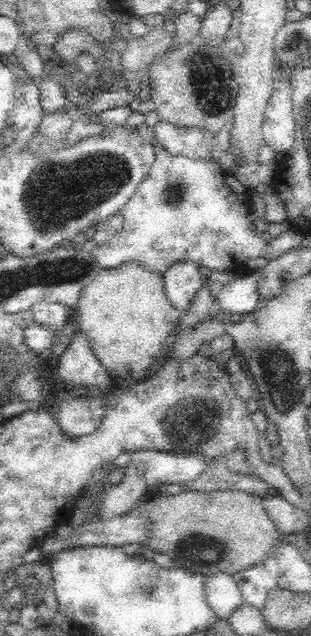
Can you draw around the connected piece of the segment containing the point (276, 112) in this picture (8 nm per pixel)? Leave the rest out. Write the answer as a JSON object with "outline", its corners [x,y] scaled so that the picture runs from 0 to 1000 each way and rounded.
{"outline":[[[926,127],[881,131],[881,146],[855,165],[855,181],[839,197],[855,228],[887,237],[926,237],[949,220],[939,138]]]}

